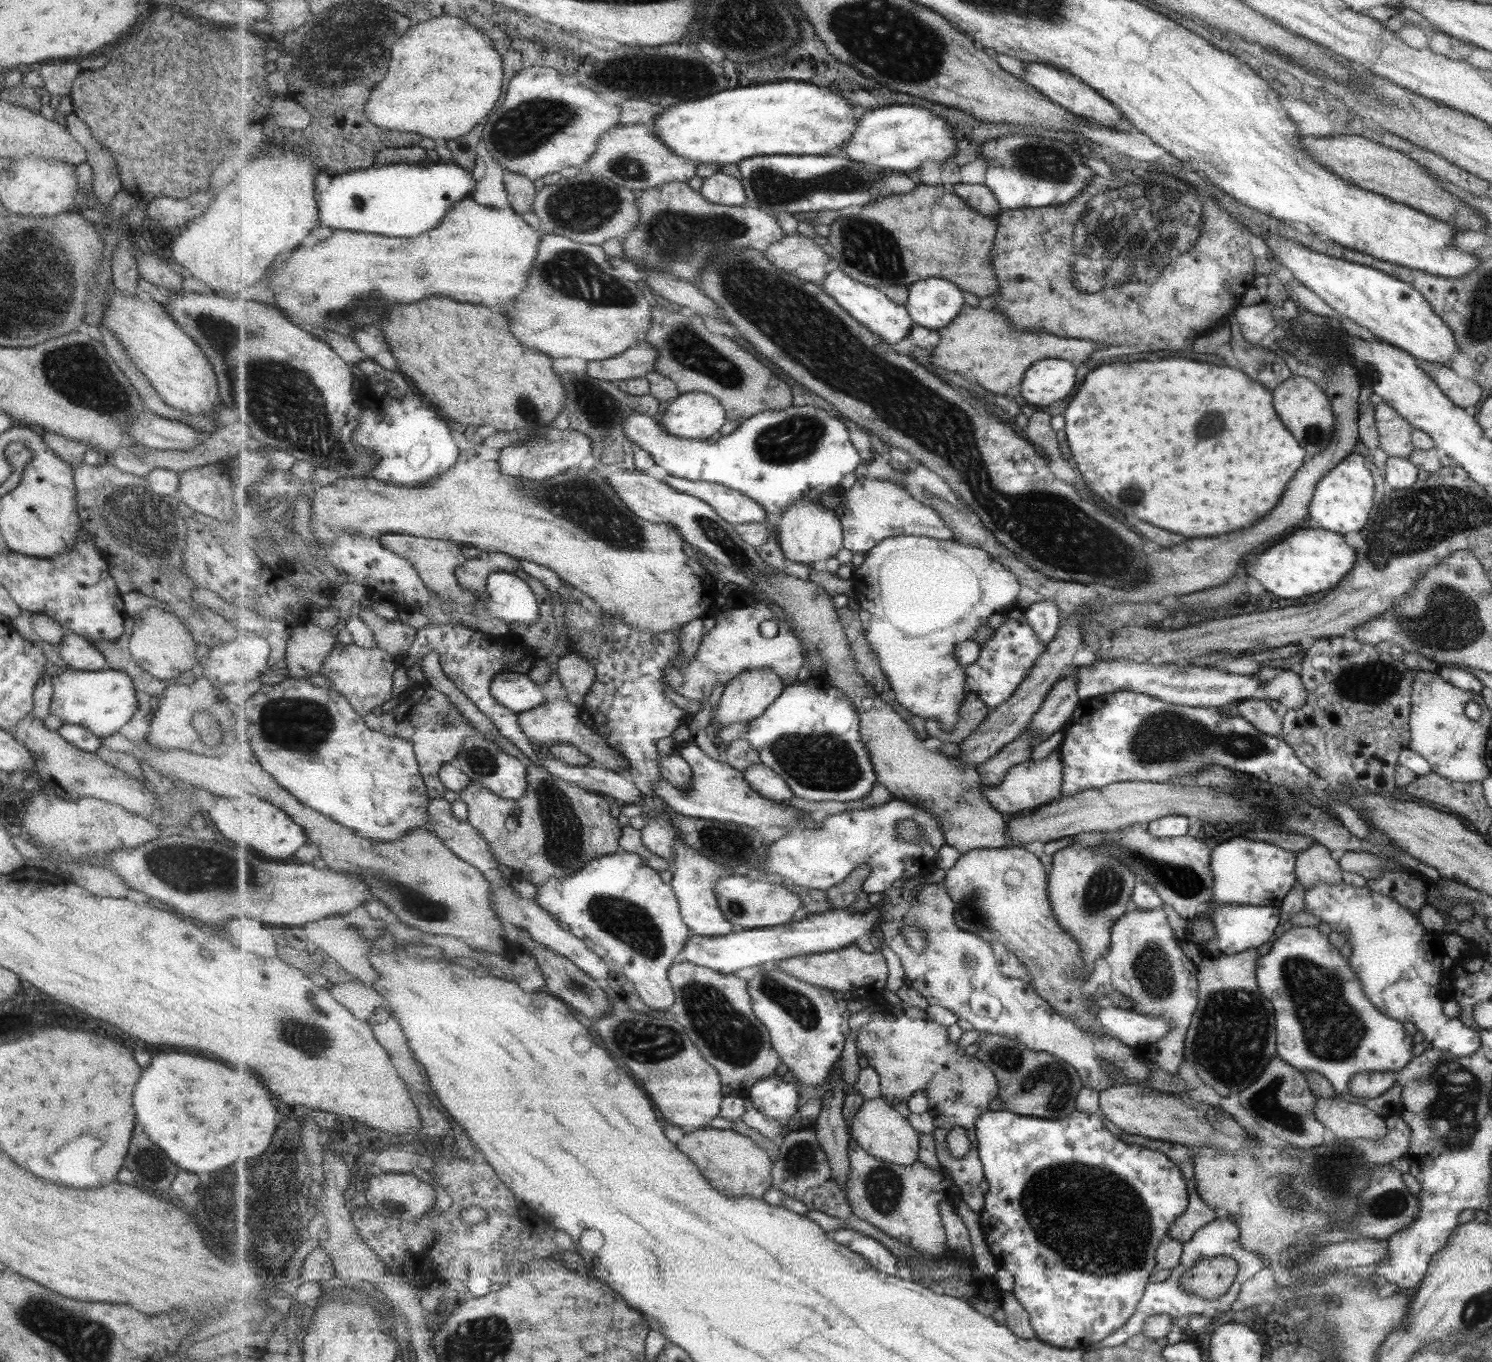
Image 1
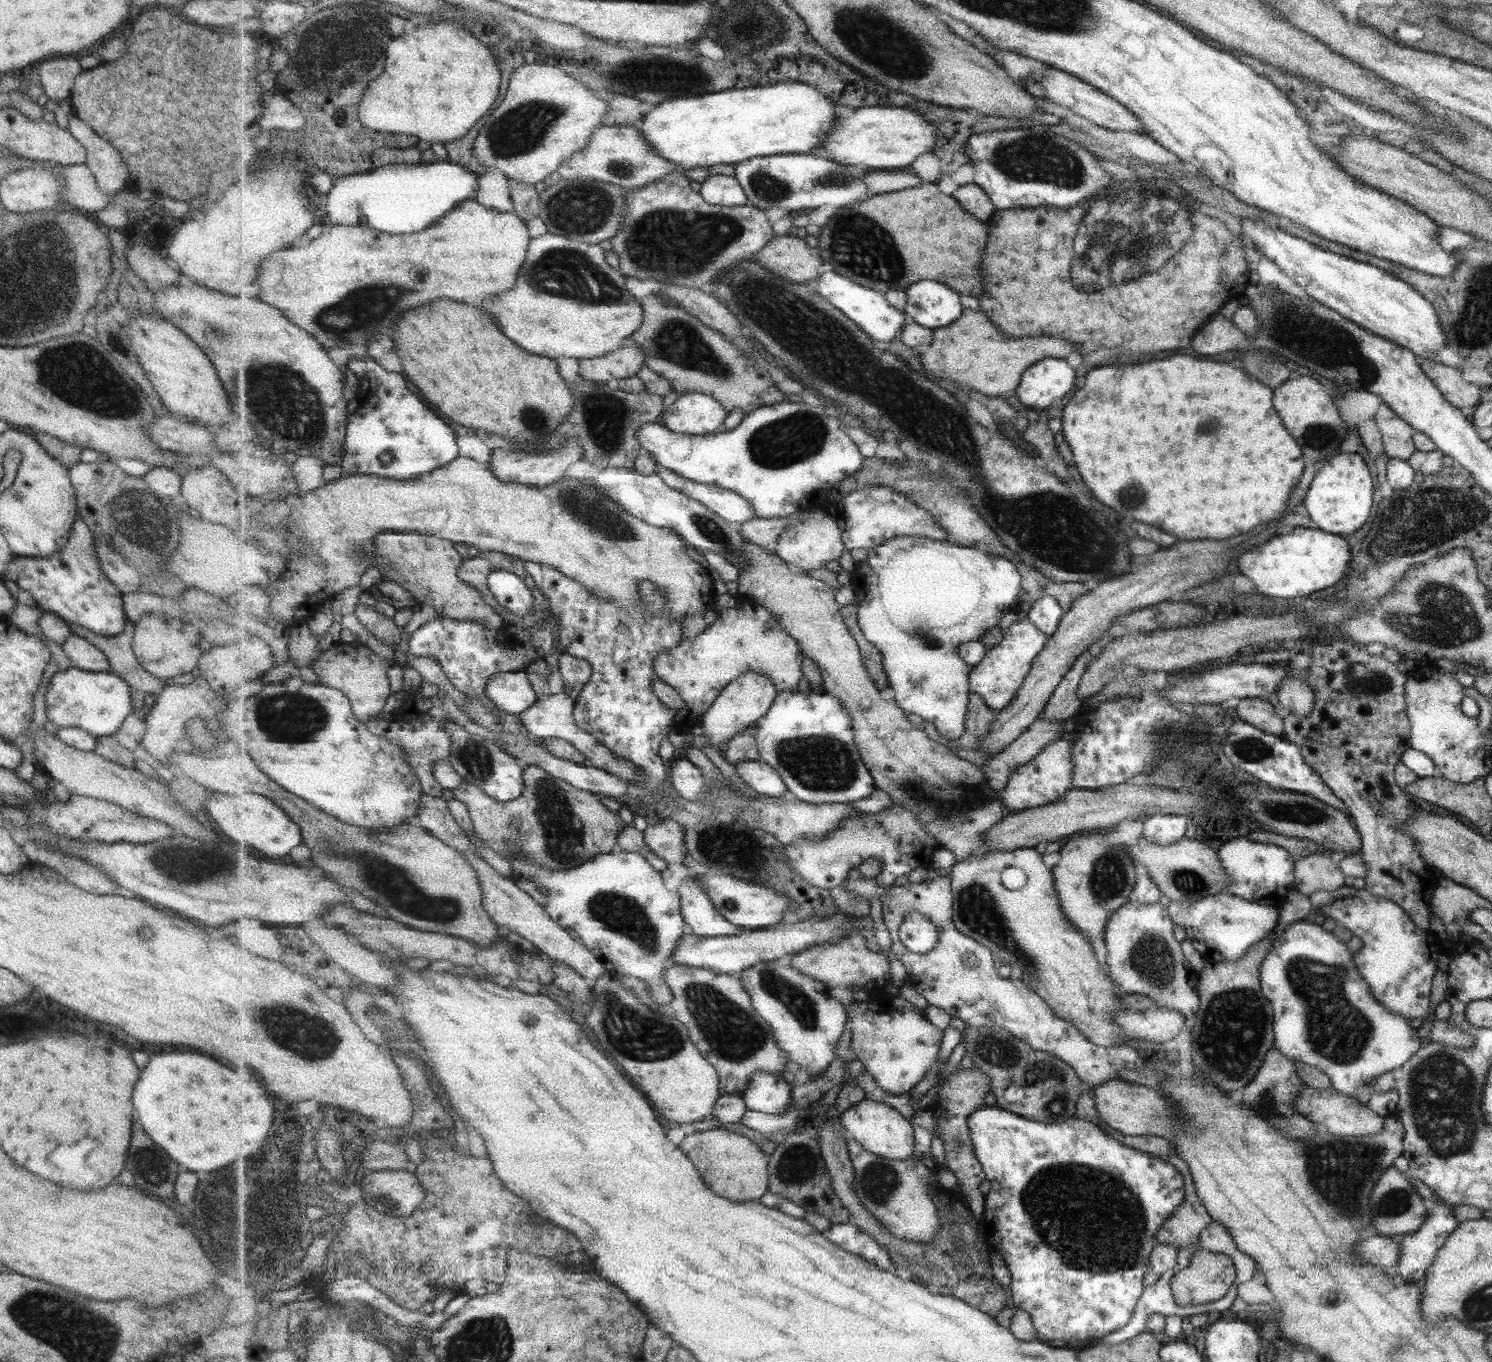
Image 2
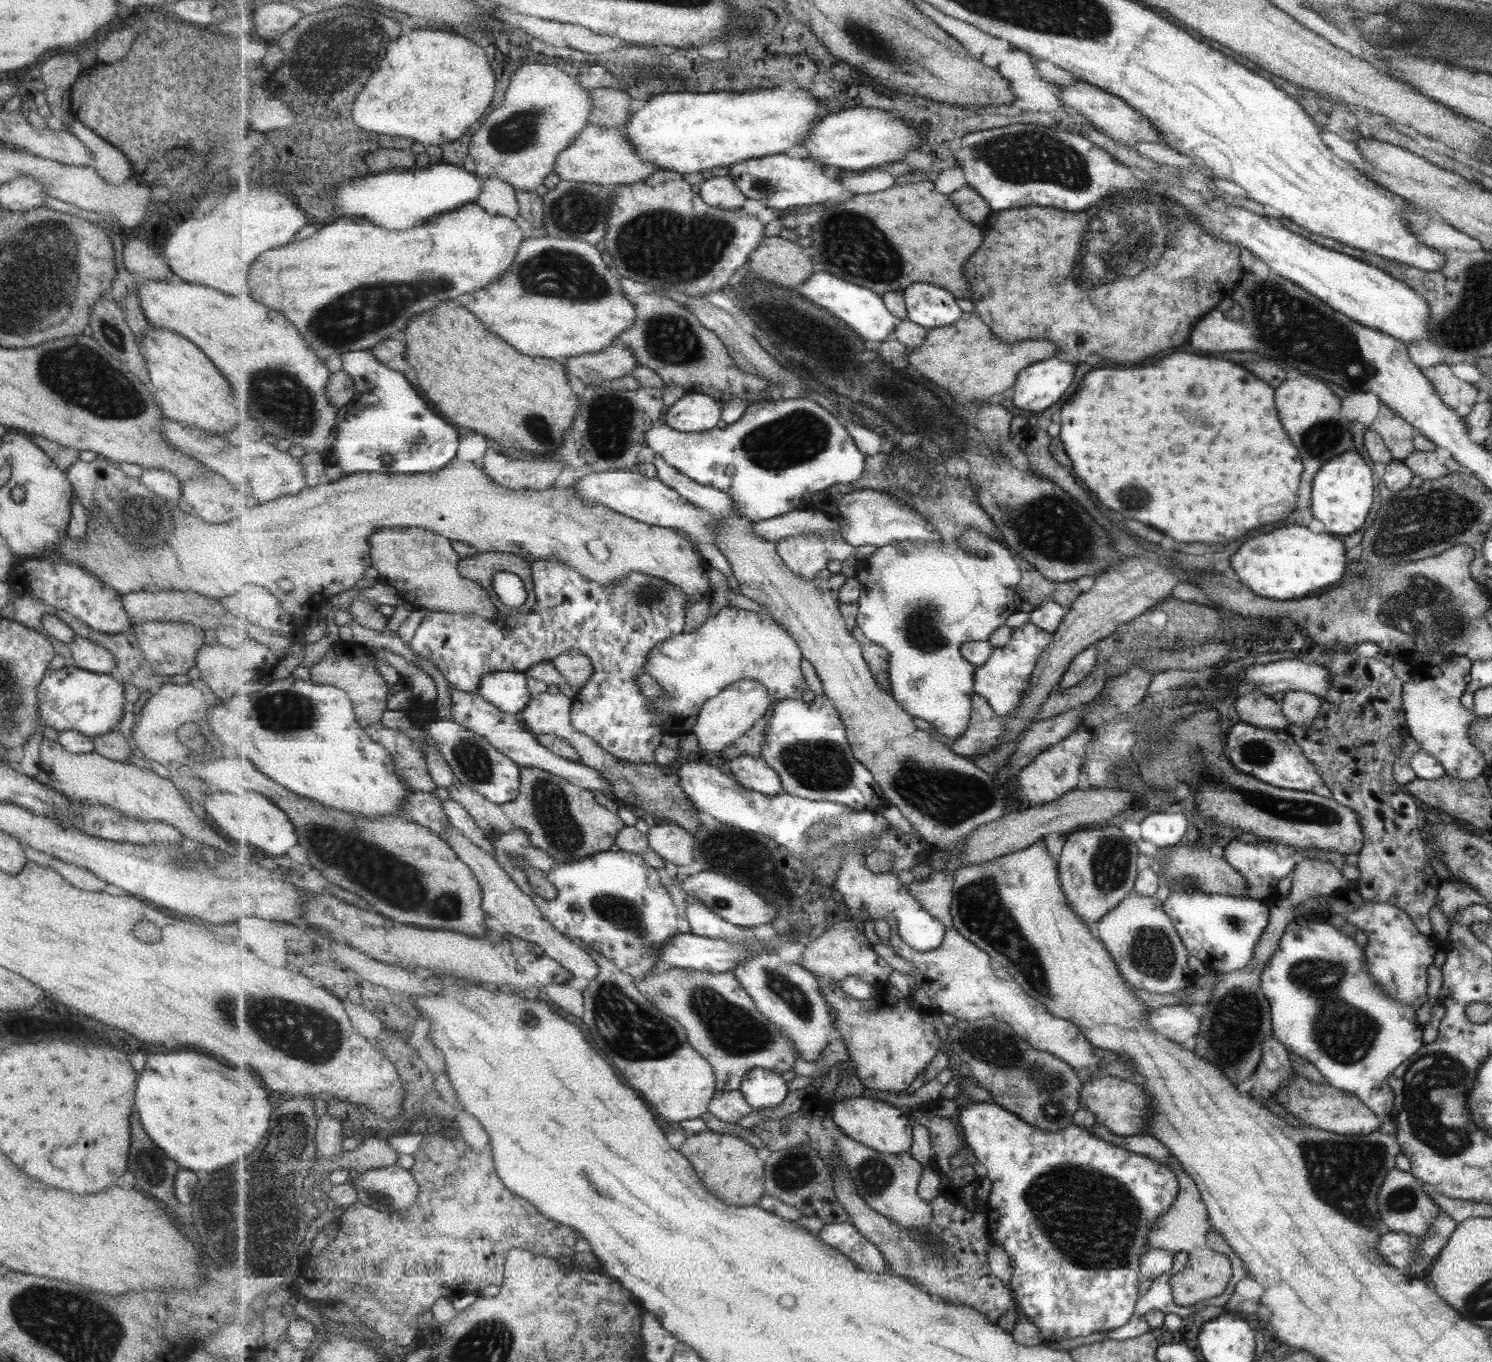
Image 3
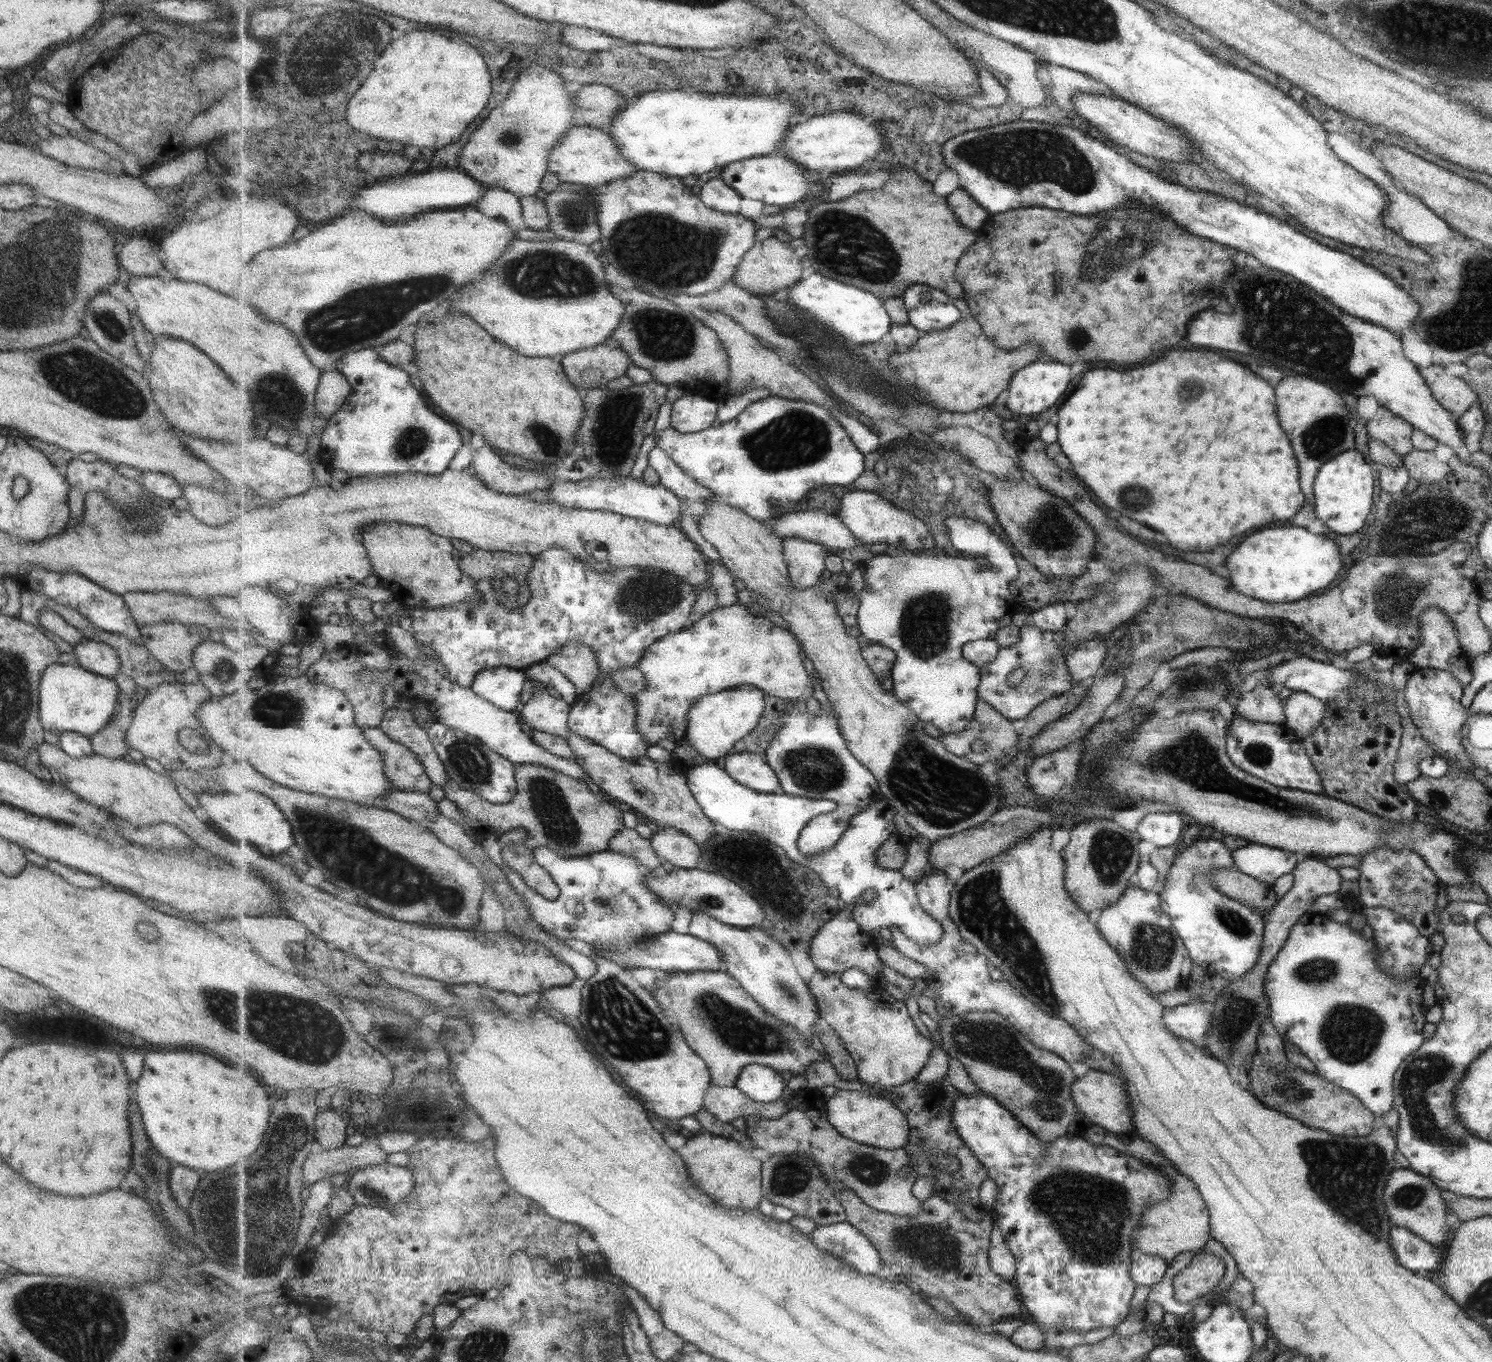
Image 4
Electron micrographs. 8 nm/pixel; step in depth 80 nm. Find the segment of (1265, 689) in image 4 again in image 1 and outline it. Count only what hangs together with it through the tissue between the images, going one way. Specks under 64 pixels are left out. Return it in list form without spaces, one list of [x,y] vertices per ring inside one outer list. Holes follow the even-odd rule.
[[[1242,699],[1236,712],[1267,736],[1280,737],[1282,720],[1269,707],[1268,700]]]

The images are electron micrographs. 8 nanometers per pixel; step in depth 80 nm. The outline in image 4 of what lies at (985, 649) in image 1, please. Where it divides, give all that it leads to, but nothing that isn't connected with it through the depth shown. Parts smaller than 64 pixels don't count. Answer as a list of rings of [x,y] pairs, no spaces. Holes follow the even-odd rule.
[[[1030,621],[1020,630],[1020,641],[1010,647],[1001,647],[997,661],[981,669],[980,700],[984,700],[1011,720],[1026,719],[1042,702],[1056,694],[1067,692],[1075,685],[1061,654],[1062,644],[1066,642],[1063,632],[1045,631]],[[1017,669],[1023,669],[1026,677],[1018,686],[1012,686],[1010,676]]]

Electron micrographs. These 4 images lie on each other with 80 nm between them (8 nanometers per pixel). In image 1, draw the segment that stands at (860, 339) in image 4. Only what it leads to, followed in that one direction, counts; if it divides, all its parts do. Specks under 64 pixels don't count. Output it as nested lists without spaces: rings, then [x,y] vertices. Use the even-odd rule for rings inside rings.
[[[835,270],[829,274],[829,280],[823,284],[825,292],[828,292],[855,320],[861,321],[867,328],[876,332],[887,344],[897,344],[903,338],[907,338],[915,326],[915,322],[905,304],[888,296],[883,289],[873,285],[863,284],[847,276],[843,270]]]

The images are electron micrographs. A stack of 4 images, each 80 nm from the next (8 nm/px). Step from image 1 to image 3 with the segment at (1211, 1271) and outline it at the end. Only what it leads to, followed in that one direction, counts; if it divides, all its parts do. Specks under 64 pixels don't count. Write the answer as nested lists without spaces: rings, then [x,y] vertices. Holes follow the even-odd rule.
[[[1093,1123],[1089,1129],[1097,1138],[1119,1145],[1123,1149],[1128,1149],[1129,1152],[1139,1153],[1141,1156],[1148,1157],[1149,1160],[1159,1161],[1175,1173],[1179,1183],[1179,1191],[1177,1191],[1176,1198],[1168,1210],[1157,1215],[1152,1222],[1151,1230],[1147,1234],[1147,1248],[1163,1248],[1167,1252],[1171,1252],[1173,1256],[1179,1251],[1188,1254],[1185,1266],[1173,1273],[1168,1282],[1172,1289],[1172,1300],[1175,1304],[1184,1307],[1217,1296],[1224,1290],[1227,1280],[1231,1276],[1230,1263],[1225,1256],[1208,1247],[1207,1234],[1211,1230],[1211,1224],[1208,1220],[1207,1206],[1201,1200],[1200,1191],[1196,1187],[1195,1181],[1184,1171],[1179,1160],[1172,1156],[1168,1148],[1165,1148],[1165,1145],[1157,1141],[1155,1137],[1145,1134],[1117,1136],[1116,1133],[1097,1123]]]

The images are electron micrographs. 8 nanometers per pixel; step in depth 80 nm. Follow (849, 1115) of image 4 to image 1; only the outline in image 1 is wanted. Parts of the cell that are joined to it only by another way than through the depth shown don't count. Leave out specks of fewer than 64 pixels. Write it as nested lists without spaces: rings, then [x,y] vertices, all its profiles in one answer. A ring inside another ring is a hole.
[[[884,1097],[865,1101],[850,1122],[853,1139],[857,1140],[869,1154],[878,1159],[894,1162],[903,1166],[917,1162],[919,1156],[919,1132],[909,1124]]]

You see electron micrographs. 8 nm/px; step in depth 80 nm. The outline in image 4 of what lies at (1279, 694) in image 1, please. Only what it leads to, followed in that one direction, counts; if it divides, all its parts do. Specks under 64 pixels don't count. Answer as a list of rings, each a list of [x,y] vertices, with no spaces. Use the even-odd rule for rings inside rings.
[[[1293,692],[1283,705],[1287,728],[1299,738],[1309,736],[1324,720],[1325,704],[1306,692]]]

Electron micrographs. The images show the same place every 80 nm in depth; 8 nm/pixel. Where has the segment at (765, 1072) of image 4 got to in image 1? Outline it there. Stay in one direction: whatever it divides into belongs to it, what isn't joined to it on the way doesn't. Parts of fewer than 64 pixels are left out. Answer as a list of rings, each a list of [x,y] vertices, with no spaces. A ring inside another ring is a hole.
[[[773,1075],[757,1081],[750,1090],[748,1098],[753,1102],[755,1108],[763,1114],[777,1119],[782,1125],[788,1126],[792,1116],[797,1114],[799,1110],[800,1089],[793,1086],[793,1083],[785,1082],[782,1076]]]

